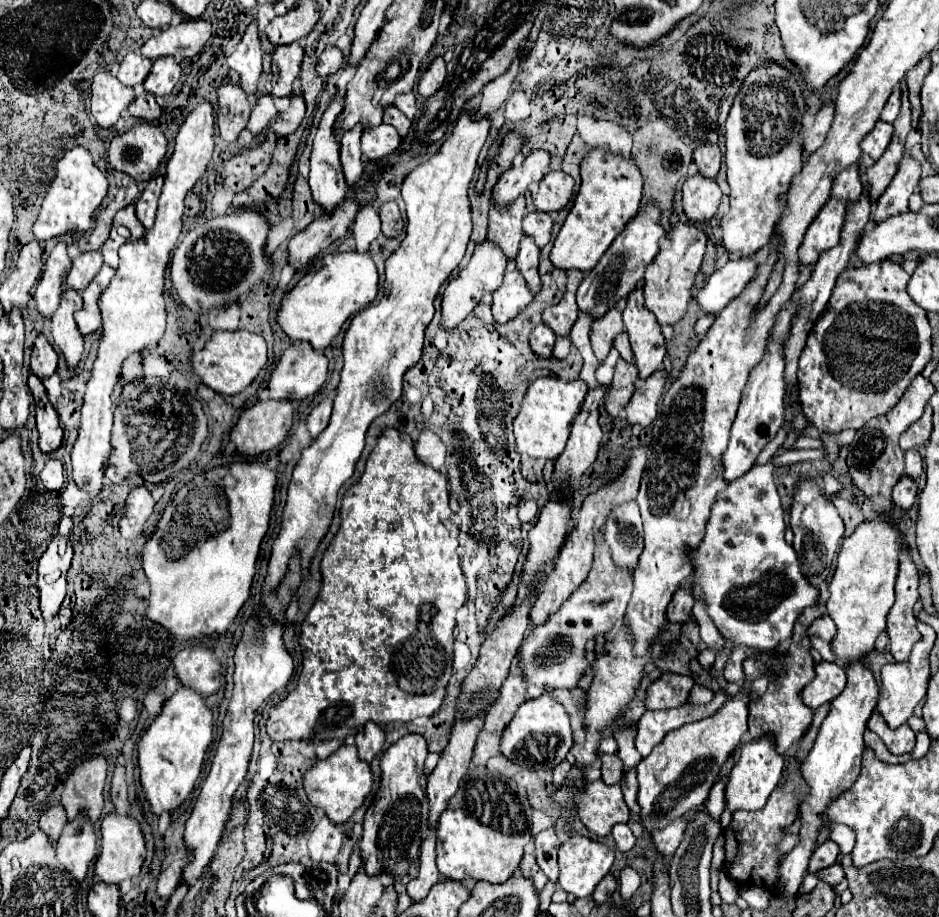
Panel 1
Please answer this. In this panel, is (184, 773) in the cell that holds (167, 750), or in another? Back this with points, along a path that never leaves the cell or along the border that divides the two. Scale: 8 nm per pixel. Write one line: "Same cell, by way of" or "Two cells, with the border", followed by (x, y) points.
Same cell, by way of (178, 766)

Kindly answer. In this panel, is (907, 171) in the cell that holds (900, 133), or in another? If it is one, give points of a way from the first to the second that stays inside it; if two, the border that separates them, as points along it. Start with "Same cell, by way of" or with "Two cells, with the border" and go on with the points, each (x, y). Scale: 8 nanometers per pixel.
Two cells, with the border (876, 203), (876, 200), (884, 194), (890, 182), (894, 179), (900, 165), (900, 160), (906, 151)

